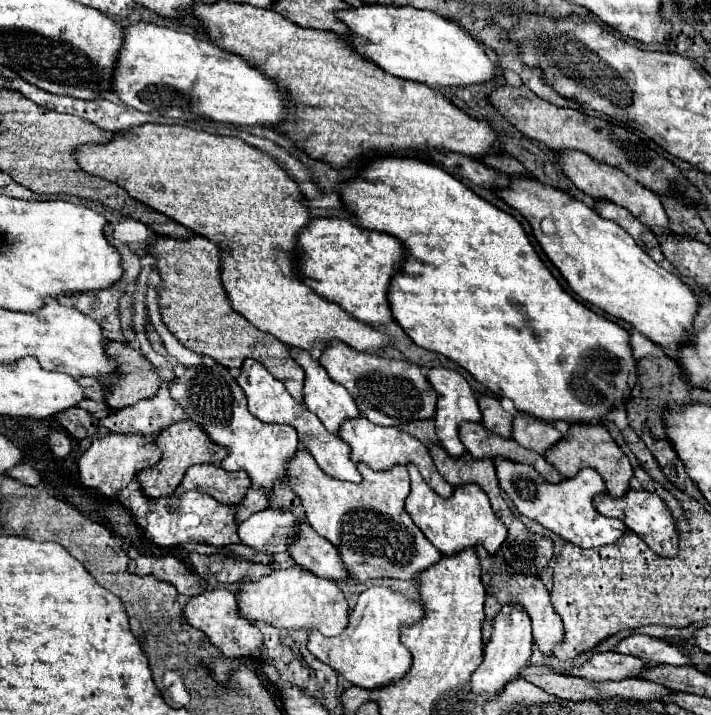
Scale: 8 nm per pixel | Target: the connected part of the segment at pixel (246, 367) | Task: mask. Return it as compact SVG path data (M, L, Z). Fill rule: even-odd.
M245 359L243 367L241 367L241 375L237 377L237 383L239 387L245 391L247 395L247 401L249 401L249 411L259 419L259 421L265 421L265 423L287 423L287 425L295 425L297 429L297 435L299 435L299 441L301 441L301 447L309 449L313 459L317 461L317 465L331 477L335 479L343 479L343 481L351 481L351 483L359 483L361 481L361 475L355 467L355 463L351 461L349 457L349 445L339 437L339 435L333 435L329 433L321 421L317 419L315 413L311 413L305 403L299 403L295 401L285 385L281 381L277 381L259 361L255 359Z

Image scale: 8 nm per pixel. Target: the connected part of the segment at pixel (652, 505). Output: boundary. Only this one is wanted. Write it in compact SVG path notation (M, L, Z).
M629 489L621 499L625 525L637 533L655 553L663 557L677 555L677 531L667 505L657 493Z

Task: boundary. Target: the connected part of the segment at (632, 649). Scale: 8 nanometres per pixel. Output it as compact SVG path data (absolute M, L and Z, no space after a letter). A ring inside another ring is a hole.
M629 635L613 651L621 653L621 655L639 657L651 665L659 665L659 663L691 665L691 657L681 655L677 645L667 643L665 639L649 637L649 635Z

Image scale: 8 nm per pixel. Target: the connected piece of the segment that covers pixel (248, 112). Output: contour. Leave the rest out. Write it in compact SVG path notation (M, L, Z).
M133 23L129 27L123 29L123 47L119 49L119 57L117 57L117 63L115 63L115 71L113 71L113 87L111 91L129 107L137 109L137 111L143 111L143 113L161 113L165 117L179 117L179 119L195 119L195 117L205 117L205 119L211 119L211 121L223 121L223 123L229 123L229 125L237 125L237 127L247 127L247 125L267 125L267 127L273 127L273 125L279 125L285 117L287 117L287 105L285 105L285 95L279 91L279 85L275 81L271 81L269 77L265 77L259 69L253 69L243 57L239 55L233 55L233 53L227 53L223 49L219 49L215 43L211 41L205 41L205 39L199 39L197 35L191 35L187 31L175 31L175 29L169 29L169 27L159 27L159 25L153 25L153 23Z

